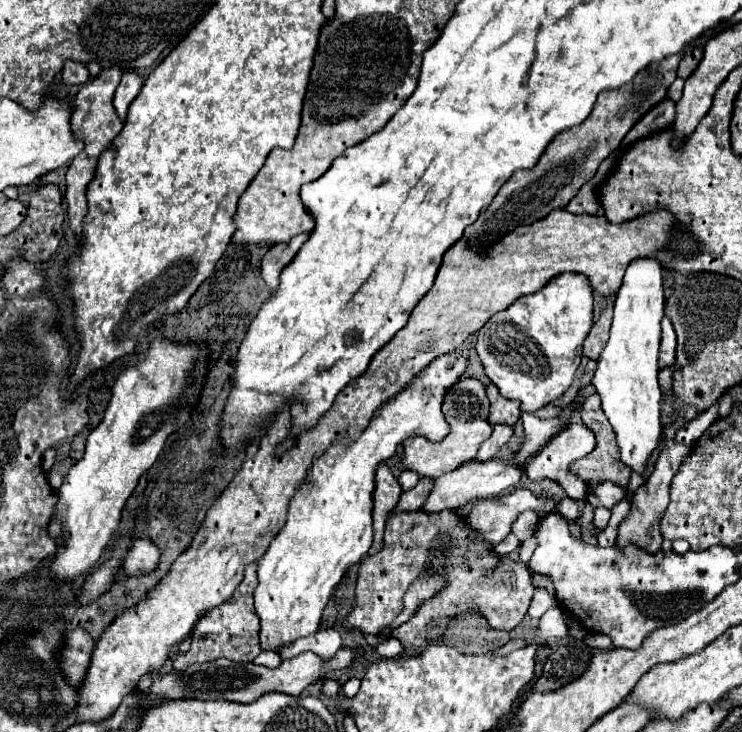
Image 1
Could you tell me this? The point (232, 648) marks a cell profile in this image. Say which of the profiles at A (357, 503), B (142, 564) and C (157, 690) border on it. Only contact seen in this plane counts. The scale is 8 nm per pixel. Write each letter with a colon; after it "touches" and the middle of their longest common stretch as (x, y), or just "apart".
A: touches (254, 606)
B: apart
C: touches (212, 660)

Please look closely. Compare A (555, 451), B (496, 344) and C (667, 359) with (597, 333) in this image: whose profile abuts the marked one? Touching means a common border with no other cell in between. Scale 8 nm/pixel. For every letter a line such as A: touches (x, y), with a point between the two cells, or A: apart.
A: apart
B: touches (585, 337)
C: apart

